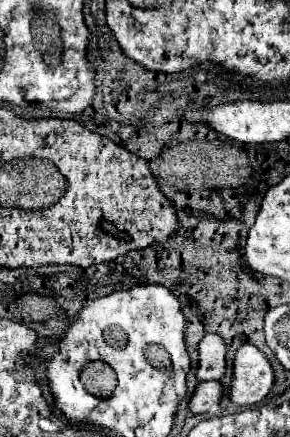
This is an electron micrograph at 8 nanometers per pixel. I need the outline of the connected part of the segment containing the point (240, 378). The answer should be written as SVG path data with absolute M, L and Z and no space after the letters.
M244 344L234 358L234 380L230 400L238 406L254 406L266 398L274 384L274 370L264 352Z

